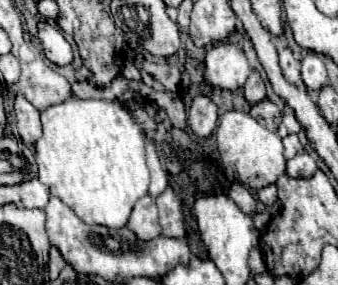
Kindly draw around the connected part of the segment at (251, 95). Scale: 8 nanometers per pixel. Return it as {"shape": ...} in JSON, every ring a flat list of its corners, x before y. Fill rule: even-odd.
{"shape":[[253,70,253,76,249,76,249,80,245,82,245,98,249,104,257,104,265,100,265,84,257,70]]}

